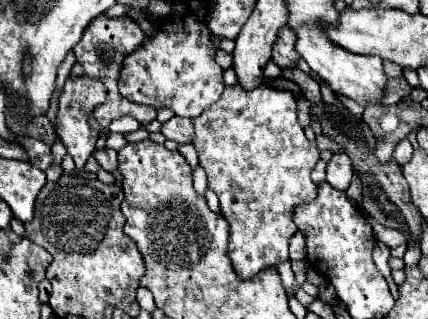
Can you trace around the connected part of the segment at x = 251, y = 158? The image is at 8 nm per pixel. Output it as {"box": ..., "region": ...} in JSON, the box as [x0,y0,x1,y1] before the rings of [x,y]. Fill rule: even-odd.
{"box":[194,85,320,279],"region":[[[240,85],[224,87],[222,97],[220,97],[212,107],[204,109],[202,115],[198,115],[198,117],[194,119],[194,147],[196,147],[198,155],[200,155],[200,167],[202,167],[202,169],[206,171],[206,175],[208,175],[208,187],[218,195],[220,207],[222,207],[222,215],[224,215],[224,219],[226,219],[228,225],[230,225],[228,257],[230,257],[230,261],[232,261],[232,267],[234,267],[236,275],[238,275],[240,279],[250,279],[250,277],[254,277],[258,271],[262,271],[262,269],[266,269],[266,267],[278,267],[280,263],[290,261],[290,257],[288,257],[288,243],[290,243],[290,237],[298,231],[298,227],[296,227],[292,215],[294,215],[294,209],[296,209],[300,203],[310,203],[310,201],[316,199],[318,185],[310,179],[310,173],[312,173],[316,161],[320,159],[320,151],[316,149],[316,145],[308,143],[308,139],[306,139],[306,135],[304,135],[304,129],[302,129],[300,123],[298,123],[298,109],[296,109],[296,99],[292,97],[292,93],[288,93],[288,91],[278,91],[278,89],[270,87],[270,85],[260,85],[260,87],[252,89],[252,91],[246,91],[246,89],[242,89]]]}

